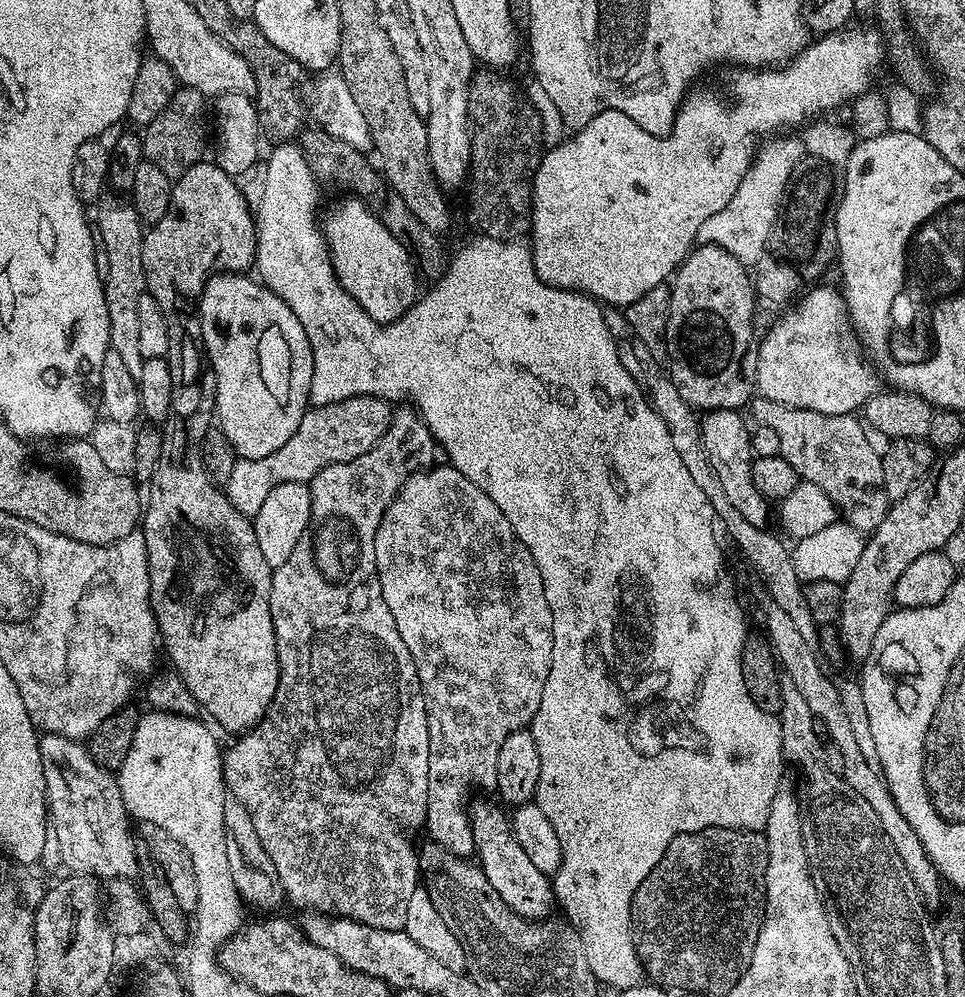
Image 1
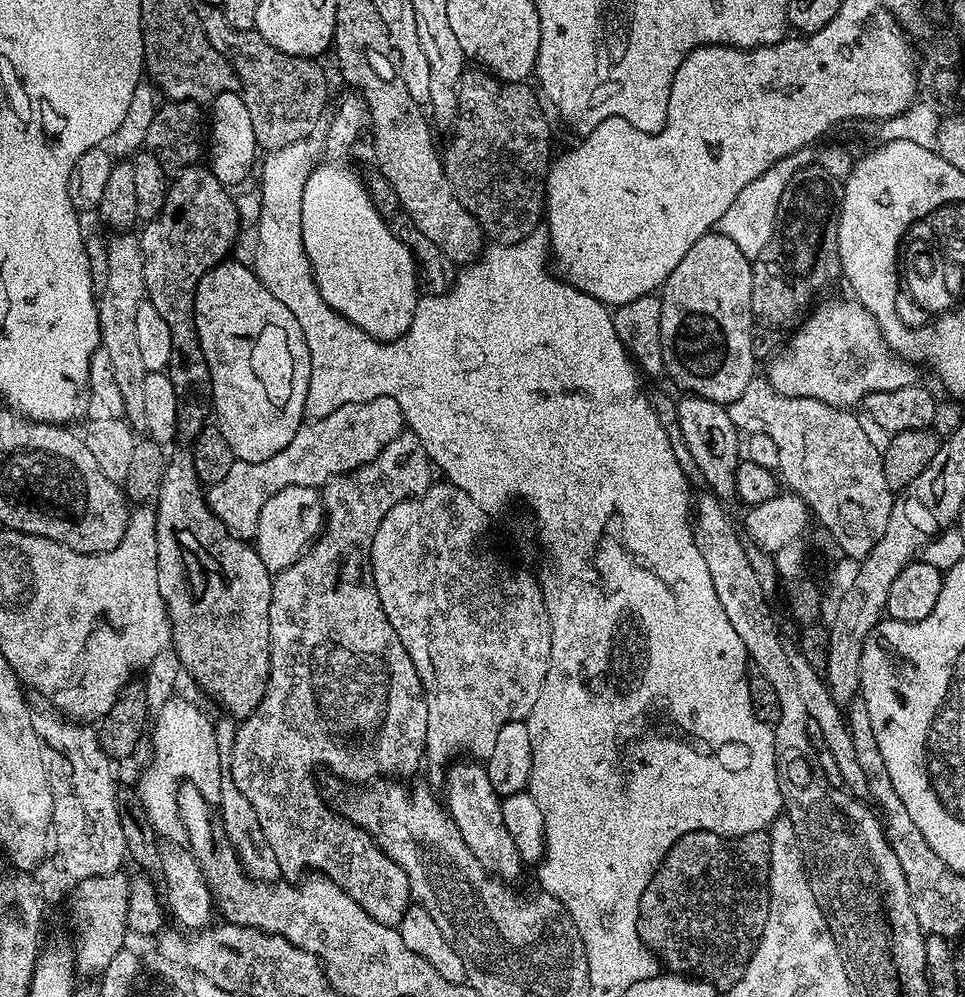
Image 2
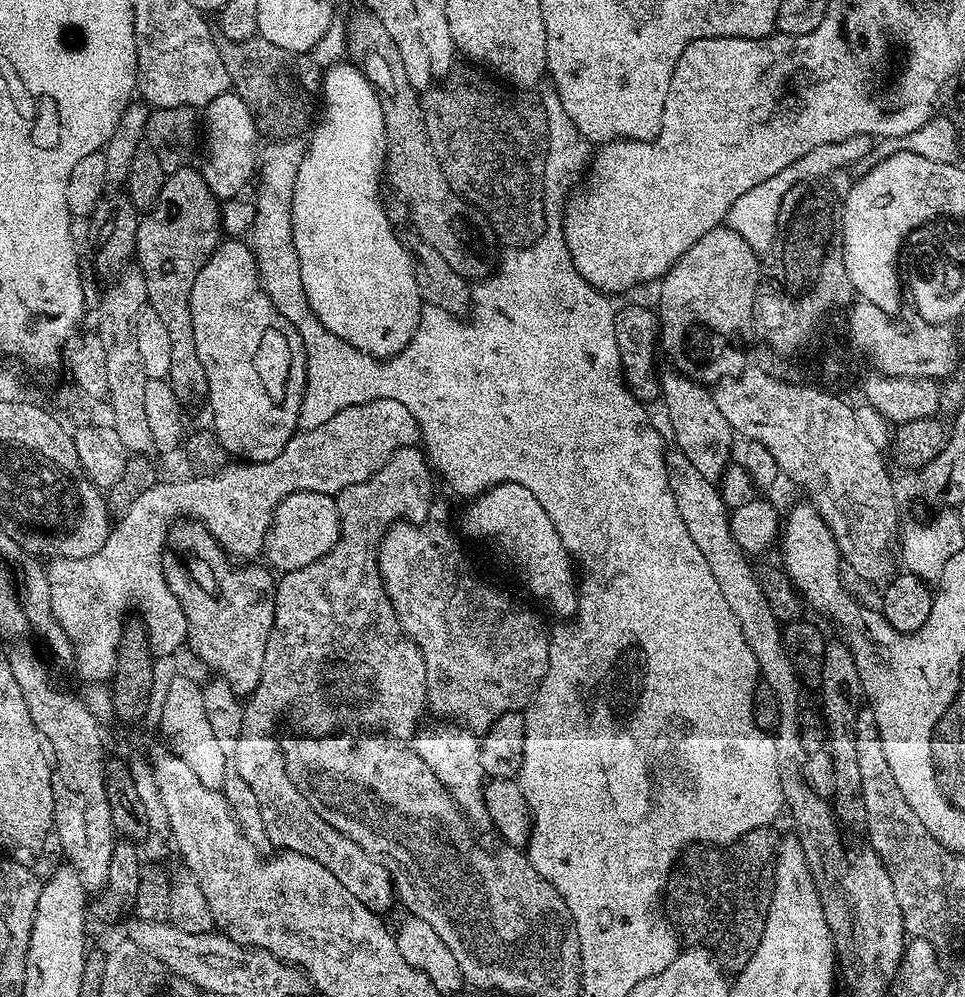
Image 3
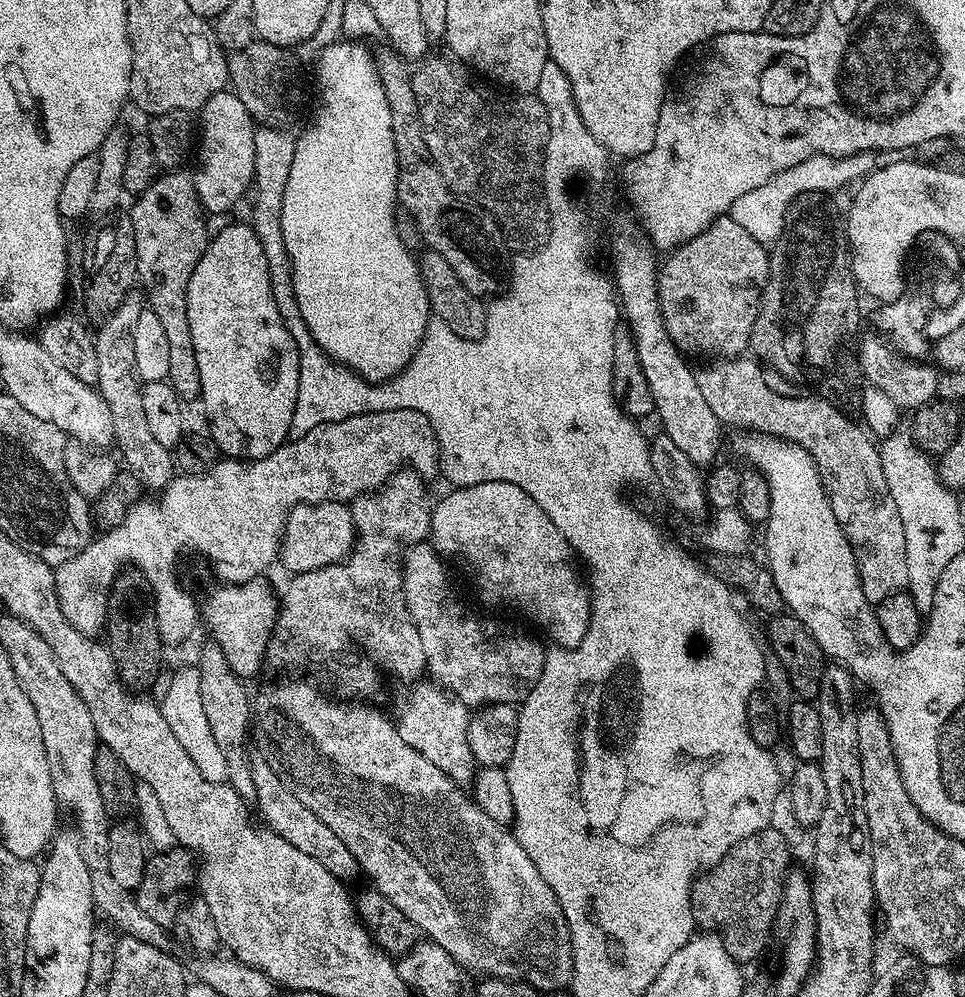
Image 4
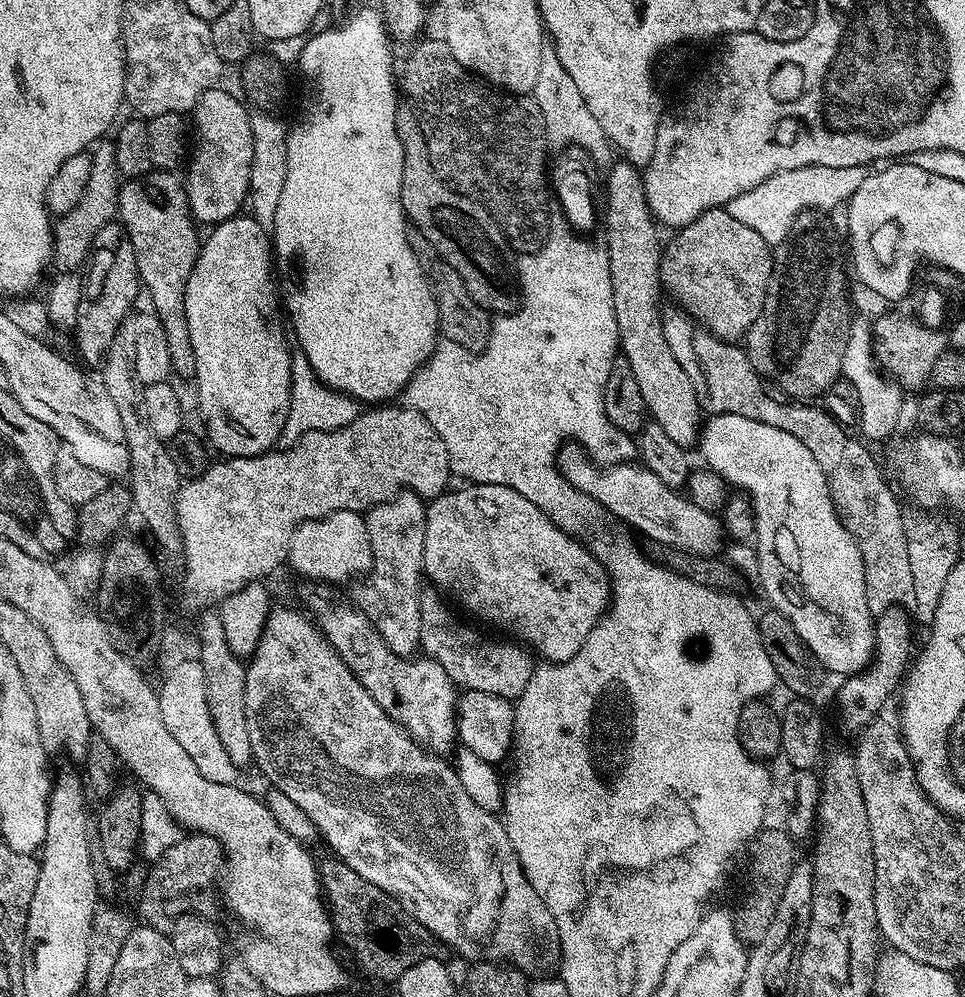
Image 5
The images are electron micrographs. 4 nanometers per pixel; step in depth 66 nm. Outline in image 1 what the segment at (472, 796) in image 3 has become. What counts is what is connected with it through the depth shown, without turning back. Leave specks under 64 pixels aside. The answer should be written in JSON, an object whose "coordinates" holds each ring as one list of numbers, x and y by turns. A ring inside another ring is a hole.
{"coordinates":[[473,799,470,804,472,821,472,837,478,846,478,866,486,874,490,886,498,890,498,898,527,920,543,920,554,907,554,893,551,879,530,858,526,858,526,850,518,846,516,835,512,833,512,821,509,813,499,803,491,804,488,800]]}

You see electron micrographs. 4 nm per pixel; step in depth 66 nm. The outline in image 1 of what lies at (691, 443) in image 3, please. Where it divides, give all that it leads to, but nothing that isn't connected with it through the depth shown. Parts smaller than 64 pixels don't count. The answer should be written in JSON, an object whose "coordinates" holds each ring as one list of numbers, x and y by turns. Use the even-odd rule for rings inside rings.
{"coordinates":[[714,410,703,413,700,433,706,454,714,466,714,474,718,474,718,479,726,489,726,498,730,498,731,504,742,514,742,518,746,518,746,522,764,528,767,525,770,501,761,494,752,477,754,453,749,425,744,425,744,420,737,411]]}

